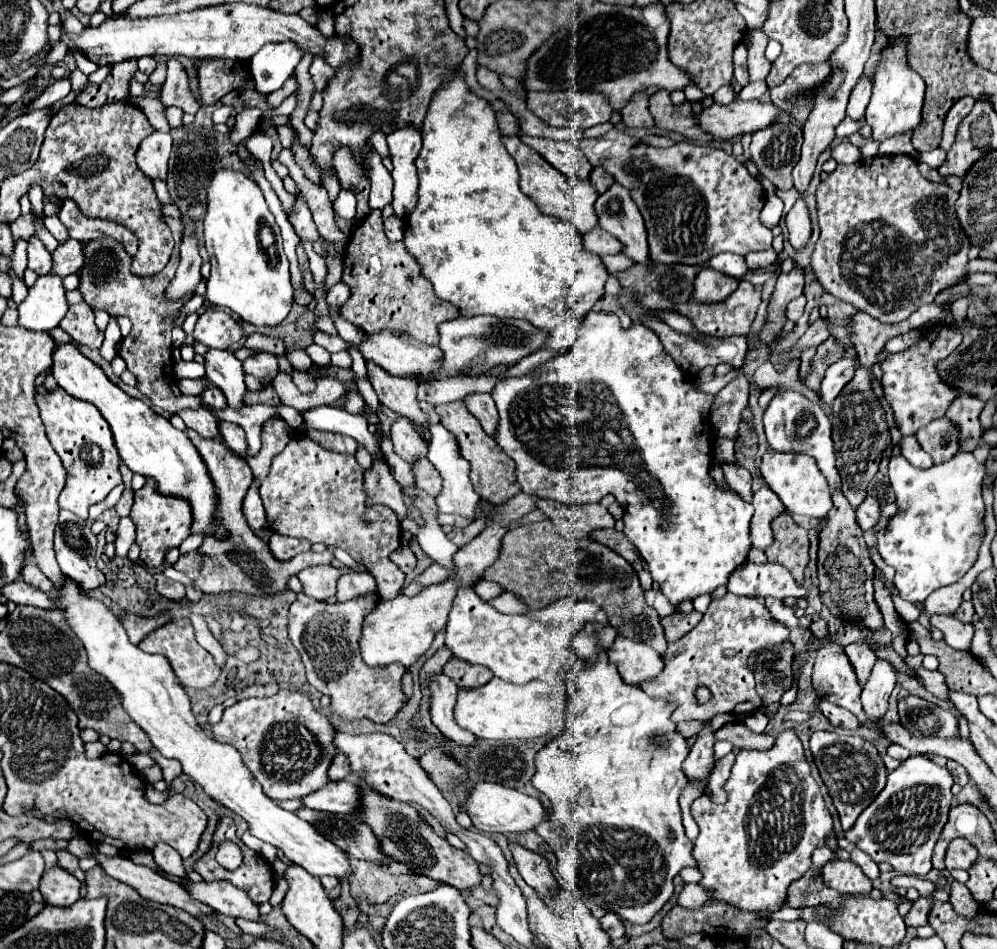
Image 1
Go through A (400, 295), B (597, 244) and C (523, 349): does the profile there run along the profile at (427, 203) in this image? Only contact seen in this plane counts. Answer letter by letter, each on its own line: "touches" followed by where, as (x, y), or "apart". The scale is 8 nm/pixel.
A: touches (429, 280)
B: touches (589, 250)
C: touches (506, 318)

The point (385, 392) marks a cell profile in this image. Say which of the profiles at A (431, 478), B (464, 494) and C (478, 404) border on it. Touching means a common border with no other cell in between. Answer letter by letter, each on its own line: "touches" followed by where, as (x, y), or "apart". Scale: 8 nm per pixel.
A: apart
B: touches (429, 433)
C: apart

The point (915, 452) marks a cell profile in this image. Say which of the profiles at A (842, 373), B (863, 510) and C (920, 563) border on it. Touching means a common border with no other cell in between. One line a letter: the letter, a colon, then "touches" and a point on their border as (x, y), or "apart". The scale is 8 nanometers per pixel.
A: apart
B: apart
C: touches (913, 464)

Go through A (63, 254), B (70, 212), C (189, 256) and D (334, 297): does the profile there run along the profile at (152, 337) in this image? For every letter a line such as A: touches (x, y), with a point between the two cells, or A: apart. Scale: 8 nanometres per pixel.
A: touches (83, 257)
B: touches (113, 239)
C: touches (173, 275)
D: apart

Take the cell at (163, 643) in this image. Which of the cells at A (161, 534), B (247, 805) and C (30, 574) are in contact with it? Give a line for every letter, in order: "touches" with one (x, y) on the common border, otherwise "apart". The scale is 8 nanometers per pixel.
A: apart
B: touches (168, 662)
C: apart

